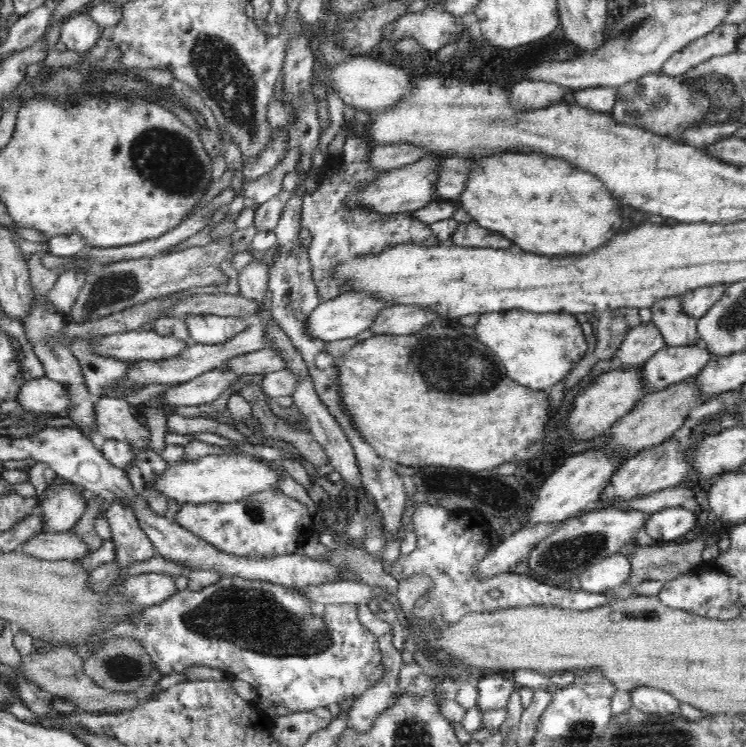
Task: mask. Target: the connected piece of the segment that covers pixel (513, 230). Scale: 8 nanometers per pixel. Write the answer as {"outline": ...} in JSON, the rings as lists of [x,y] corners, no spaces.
{"outline":[[[507,153],[475,159],[466,190],[458,199],[468,216],[482,228],[500,233],[518,249],[545,257],[581,257],[612,240],[622,226],[621,204],[592,173],[580,170],[563,158],[538,154]]]}

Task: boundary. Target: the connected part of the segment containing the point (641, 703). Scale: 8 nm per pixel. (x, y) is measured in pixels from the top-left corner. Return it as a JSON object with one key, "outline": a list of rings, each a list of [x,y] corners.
{"outline":[[[636,686],[630,690],[631,704],[634,708],[652,714],[680,713],[678,701],[666,691],[651,686]]]}

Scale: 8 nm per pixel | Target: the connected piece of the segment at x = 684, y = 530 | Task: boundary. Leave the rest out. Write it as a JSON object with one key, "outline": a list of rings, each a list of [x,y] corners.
{"outline":[[[688,505],[667,508],[651,514],[645,529],[654,540],[672,543],[696,528],[697,515],[698,512]]]}

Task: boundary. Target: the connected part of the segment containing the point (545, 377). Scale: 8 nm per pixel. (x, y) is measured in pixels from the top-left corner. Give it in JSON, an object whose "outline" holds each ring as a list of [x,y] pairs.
{"outline":[[[513,309],[481,315],[474,336],[504,364],[508,376],[522,386],[549,392],[569,375],[586,355],[588,344],[584,332],[572,314],[535,314]]]}

